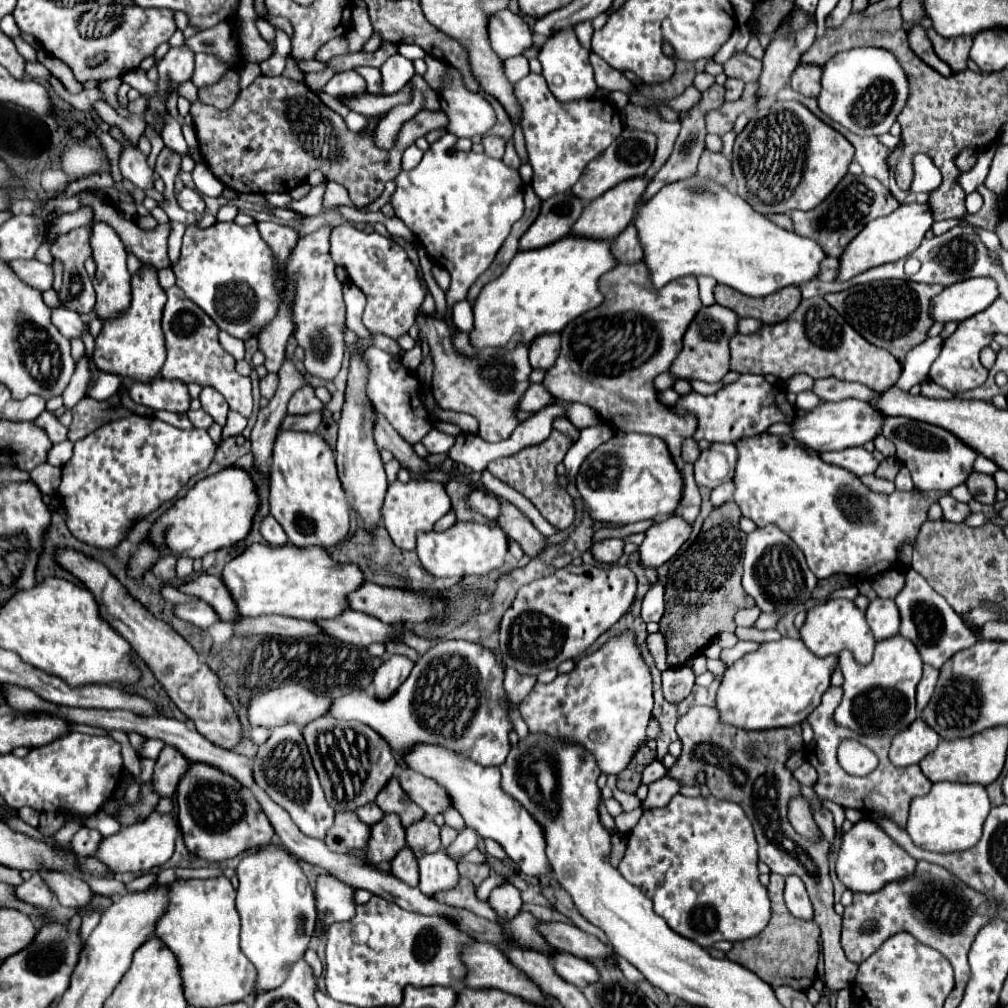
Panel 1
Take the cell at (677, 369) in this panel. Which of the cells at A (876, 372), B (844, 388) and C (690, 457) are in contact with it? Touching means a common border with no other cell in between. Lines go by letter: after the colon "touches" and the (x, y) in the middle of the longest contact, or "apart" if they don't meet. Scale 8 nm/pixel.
A: touches (729, 350)
B: apart
C: apart

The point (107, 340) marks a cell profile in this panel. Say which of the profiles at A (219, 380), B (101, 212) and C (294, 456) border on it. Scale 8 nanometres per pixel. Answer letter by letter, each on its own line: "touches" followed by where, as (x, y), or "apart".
A: touches (163, 332)
B: touches (151, 264)
C: apart

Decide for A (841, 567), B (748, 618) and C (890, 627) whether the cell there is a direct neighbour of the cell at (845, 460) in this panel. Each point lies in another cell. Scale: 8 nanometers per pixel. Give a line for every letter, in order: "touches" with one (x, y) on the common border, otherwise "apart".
A: touches (838, 465)
B: apart
C: apart

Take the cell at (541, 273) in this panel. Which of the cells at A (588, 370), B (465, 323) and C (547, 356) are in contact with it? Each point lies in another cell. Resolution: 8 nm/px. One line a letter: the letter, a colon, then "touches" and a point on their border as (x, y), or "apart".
A: touches (597, 305)
B: touches (473, 318)
C: touches (541, 336)

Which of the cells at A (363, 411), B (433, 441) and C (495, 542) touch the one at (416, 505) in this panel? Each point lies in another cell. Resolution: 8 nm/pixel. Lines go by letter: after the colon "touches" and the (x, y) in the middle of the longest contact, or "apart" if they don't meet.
A: touches (383, 501)
B: apart
C: touches (417, 535)

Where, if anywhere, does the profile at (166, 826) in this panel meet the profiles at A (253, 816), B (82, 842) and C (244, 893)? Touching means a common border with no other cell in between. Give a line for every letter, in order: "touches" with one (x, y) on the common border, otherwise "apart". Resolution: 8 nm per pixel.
A: touches (178, 824)
B: touches (98, 846)
C: apart

